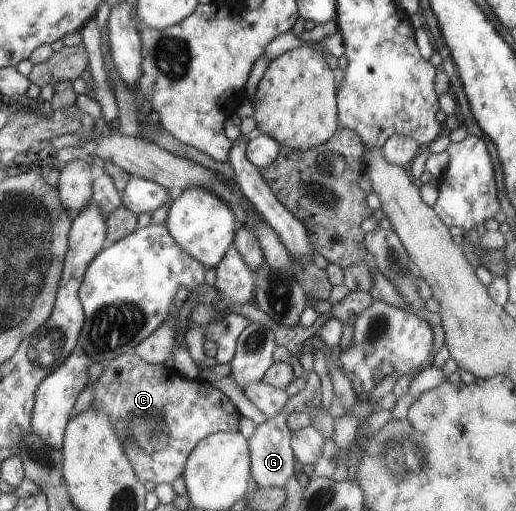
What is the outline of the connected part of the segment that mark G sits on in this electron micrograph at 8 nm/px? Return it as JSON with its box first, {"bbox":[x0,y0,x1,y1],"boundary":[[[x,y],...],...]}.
{"bbox":[249,415,299,488],"boundary":[[[285,415],[267,419],[256,426],[254,433],[249,437],[249,442],[252,450],[253,480],[259,487],[281,488],[291,477],[295,476],[294,473],[299,465],[291,446],[291,437],[292,432],[286,424]]]}

